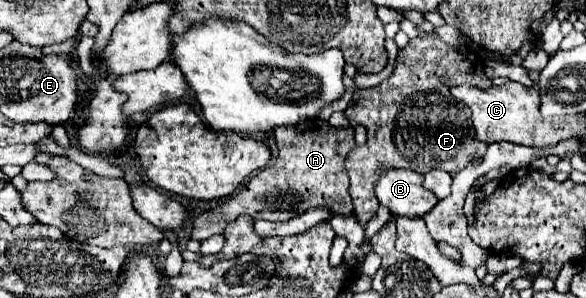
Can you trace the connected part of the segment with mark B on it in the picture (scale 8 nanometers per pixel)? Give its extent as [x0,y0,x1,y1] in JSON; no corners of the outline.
[375,167,437,217]

